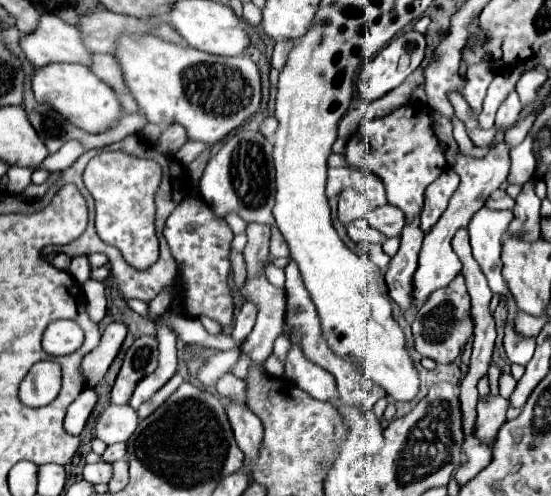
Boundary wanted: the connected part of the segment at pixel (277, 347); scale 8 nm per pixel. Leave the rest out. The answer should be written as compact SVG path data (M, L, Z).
M282 332L282 334L276 338L276 342L274 342L274 354L276 354L280 360L284 360L288 348L290 348L290 340L288 340L286 334Z

